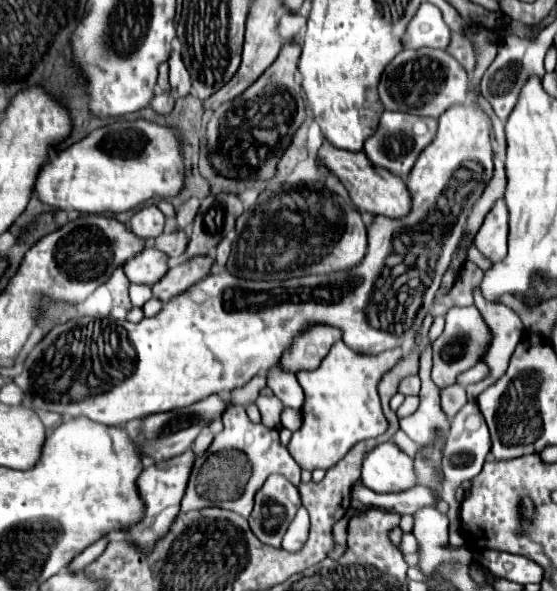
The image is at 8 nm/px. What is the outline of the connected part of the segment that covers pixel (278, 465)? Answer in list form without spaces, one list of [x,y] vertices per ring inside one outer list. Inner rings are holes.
[[[231,407],[223,413],[223,431],[215,435],[211,447],[201,457],[195,457],[181,511],[219,507],[235,511],[247,519],[253,511],[253,495],[271,473],[281,473],[293,485],[299,485],[301,469],[281,444],[279,431],[269,429],[263,423],[251,423],[245,407]]]

